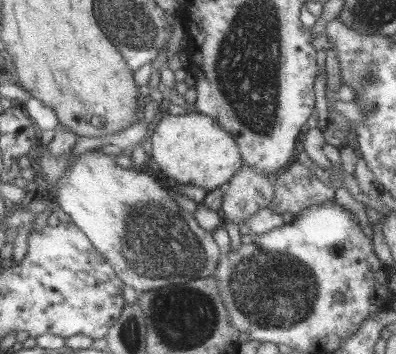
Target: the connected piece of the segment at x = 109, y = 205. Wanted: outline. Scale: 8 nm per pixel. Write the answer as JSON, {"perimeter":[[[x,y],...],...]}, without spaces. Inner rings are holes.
{"perimeter":[[[48,145],[39,146],[44,152],[41,156],[41,170],[50,184],[55,183],[56,187],[53,204],[69,215],[73,225],[90,239],[120,280],[137,294],[167,285],[183,284],[194,278],[214,276],[221,259],[217,243],[210,232],[197,224],[189,211],[179,208],[169,197],[168,190],[161,187],[158,174],[152,168],[123,169],[115,165],[114,157],[96,153],[92,149],[75,157],[69,170],[65,171],[70,152],[57,158],[48,150]]]}

